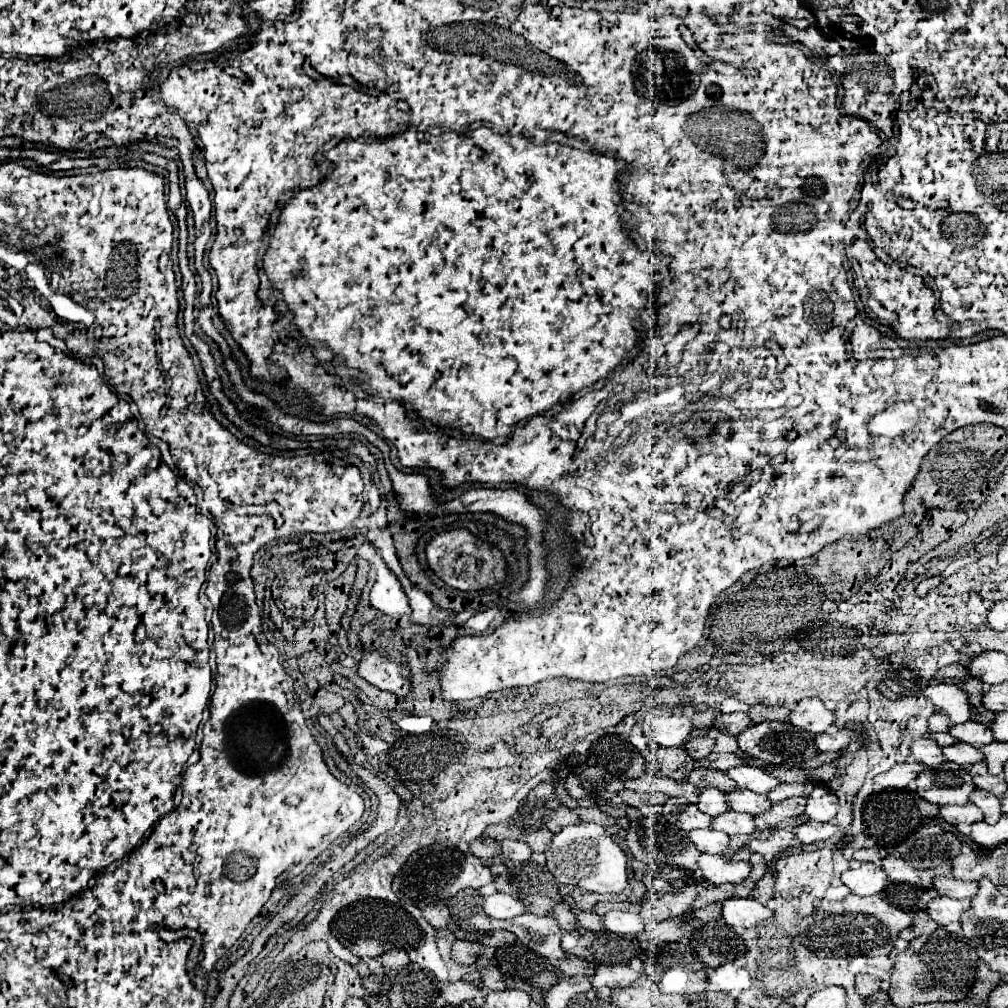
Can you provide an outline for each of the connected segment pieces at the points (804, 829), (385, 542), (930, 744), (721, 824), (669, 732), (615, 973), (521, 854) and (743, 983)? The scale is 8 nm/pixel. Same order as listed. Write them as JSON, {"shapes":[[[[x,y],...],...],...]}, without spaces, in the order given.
{"shapes":[[[[806,822],[806,824],[800,824],[800,826],[794,828],[794,834],[804,844],[826,842],[836,832],[838,832],[838,826],[836,824],[822,824],[822,822]]],[[[382,502],[382,506],[370,516],[368,540],[382,552],[384,562],[388,564],[388,568],[392,570],[392,574],[400,580],[400,584],[404,588],[404,572],[400,568],[396,548],[394,548],[394,542],[392,542],[392,534],[390,534],[390,524],[386,520],[386,502]]],[[[920,738],[920,740],[914,740],[912,746],[912,756],[916,760],[920,760],[922,764],[926,764],[928,768],[936,768],[936,764],[942,764],[944,762],[944,754],[942,754],[942,748],[930,738]]],[[[726,812],[718,818],[714,818],[712,822],[714,830],[722,830],[728,836],[736,836],[736,834],[754,834],[756,832],[756,824],[754,824],[754,816],[752,814],[740,814],[740,812]]],[[[680,714],[660,716],[652,722],[646,718],[642,726],[644,726],[646,736],[664,748],[680,748],[688,742],[692,734],[692,720]]],[[[614,964],[614,966],[600,966],[596,974],[592,976],[592,984],[598,986],[608,986],[608,988],[626,988],[636,984],[640,978],[640,972],[632,970],[628,964]]],[[[503,840],[500,844],[502,844],[502,854],[506,858],[512,858],[512,860],[530,860],[532,857],[531,849],[523,841]]],[[[724,964],[720,966],[718,970],[710,968],[708,970],[708,990],[718,990],[718,992],[726,992],[726,994],[732,994],[734,998],[750,988],[752,984],[752,976],[746,968],[742,966],[736,966],[736,964]]]]}

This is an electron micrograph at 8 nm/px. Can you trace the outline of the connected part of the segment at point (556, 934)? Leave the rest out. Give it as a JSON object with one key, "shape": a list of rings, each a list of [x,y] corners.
{"shape":[[[526,912],[512,920],[504,920],[502,928],[514,932],[522,944],[526,944],[528,948],[546,958],[552,960],[568,958],[568,954],[560,946],[560,926],[552,916],[536,916]]]}

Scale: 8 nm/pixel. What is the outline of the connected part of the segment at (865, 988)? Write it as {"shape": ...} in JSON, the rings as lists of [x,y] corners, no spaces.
{"shape":[[[858,974],[856,976],[856,992],[866,996],[866,994],[874,994],[880,990],[880,980],[870,976],[870,974]]]}

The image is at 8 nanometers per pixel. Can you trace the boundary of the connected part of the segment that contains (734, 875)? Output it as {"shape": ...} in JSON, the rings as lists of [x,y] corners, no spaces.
{"shape":[[[702,854],[698,864],[700,864],[702,876],[716,886],[742,884],[750,876],[750,870],[752,870],[748,862],[738,862],[730,856],[712,856],[712,854]]]}

